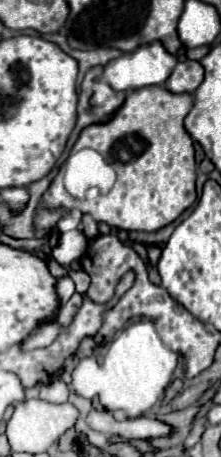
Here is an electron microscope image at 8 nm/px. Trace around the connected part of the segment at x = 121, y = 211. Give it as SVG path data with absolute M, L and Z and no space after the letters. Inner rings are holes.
M147 86L131 92L111 122L87 126L73 146L93 148L103 154L117 172L115 186L105 196L93 194L87 200L77 200L65 190L61 170L47 194L43 194L45 208L87 212L97 222L107 222L121 230L155 232L177 220L197 200L195 150L193 140L183 126L191 106L191 94L173 94L161 86Z

